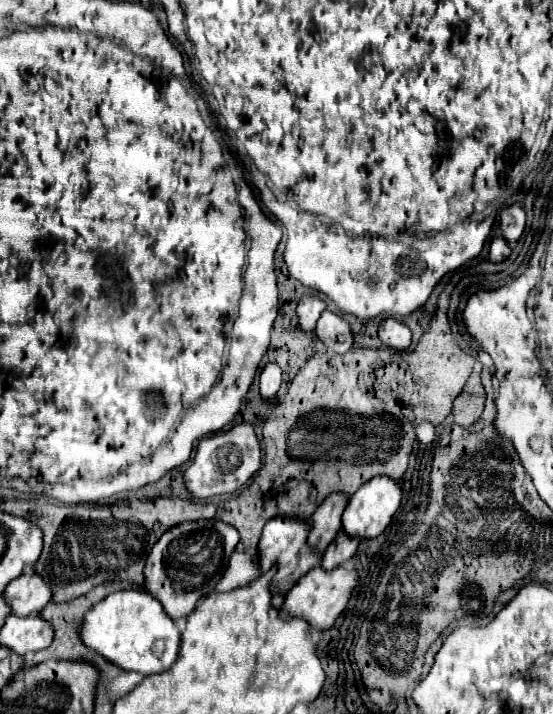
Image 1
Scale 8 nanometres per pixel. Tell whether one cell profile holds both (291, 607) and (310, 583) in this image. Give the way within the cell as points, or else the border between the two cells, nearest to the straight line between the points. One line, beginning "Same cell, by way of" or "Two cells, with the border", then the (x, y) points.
Same cell, by way of (300, 595)

